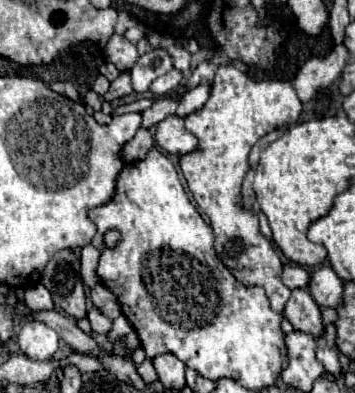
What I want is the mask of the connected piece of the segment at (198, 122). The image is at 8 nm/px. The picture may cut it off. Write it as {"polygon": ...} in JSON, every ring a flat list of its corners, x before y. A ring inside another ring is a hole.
{"polygon":[[219,66,215,82,211,86,211,96,205,102,205,106,185,118,185,128,199,138,199,150,187,154,181,158,181,170,189,184,189,190,197,202,197,206,209,216,211,228,215,234,215,252,219,260,231,270,231,274,243,284,243,286,261,286,267,292,267,298,271,302,273,312,281,314,285,308,285,302,291,296,291,290,281,282,281,260,273,248,273,244,261,234,259,220,255,212,241,208,241,182,249,170,247,156,253,148,253,144,263,138,267,132,281,128,285,124,295,124,301,116,301,100,297,98,295,88,287,80,251,80,247,74,233,66]]}

